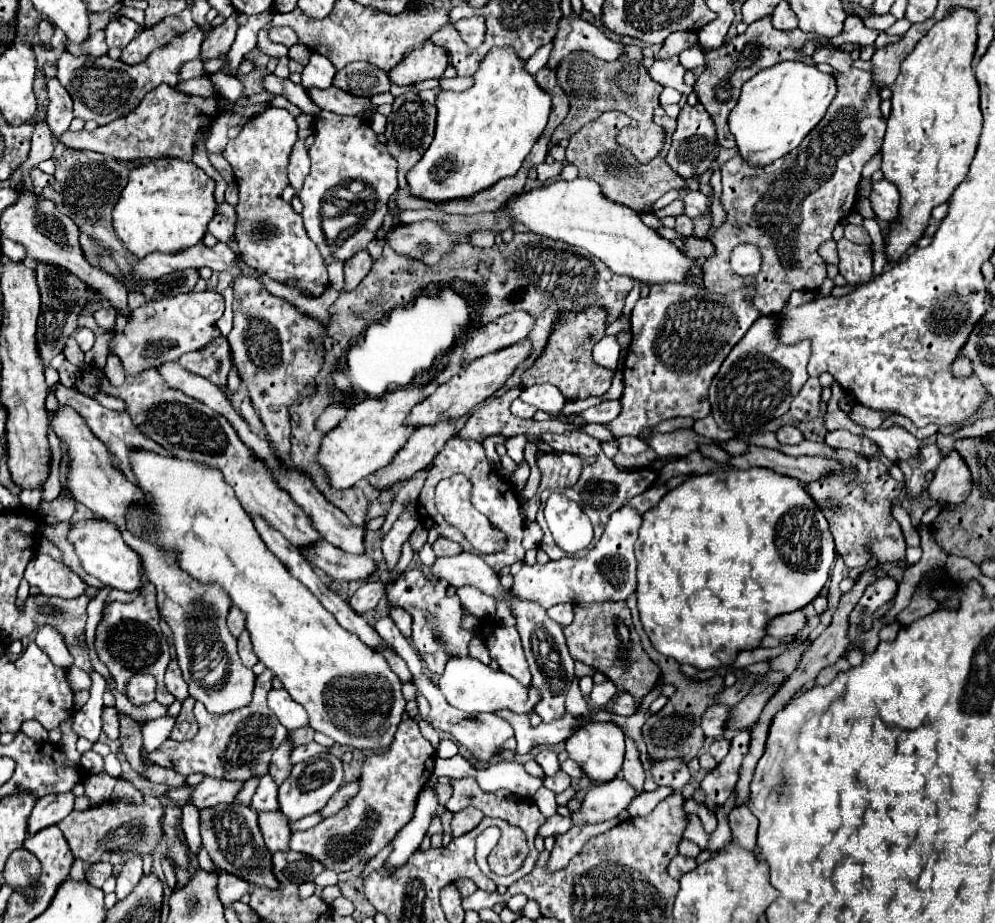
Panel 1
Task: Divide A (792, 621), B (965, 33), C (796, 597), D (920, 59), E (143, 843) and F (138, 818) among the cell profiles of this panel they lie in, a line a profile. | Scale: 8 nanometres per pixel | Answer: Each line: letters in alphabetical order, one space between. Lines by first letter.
A
B D
C
E F

